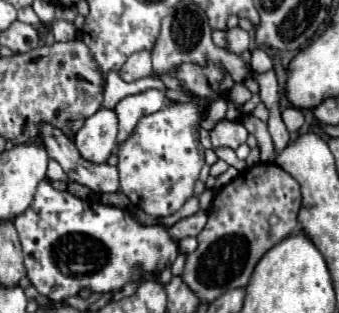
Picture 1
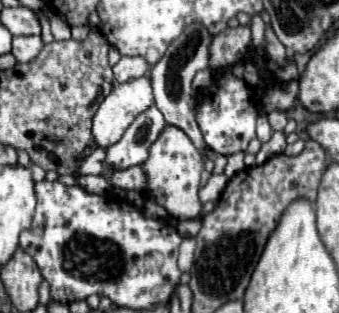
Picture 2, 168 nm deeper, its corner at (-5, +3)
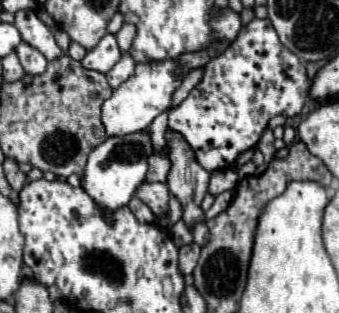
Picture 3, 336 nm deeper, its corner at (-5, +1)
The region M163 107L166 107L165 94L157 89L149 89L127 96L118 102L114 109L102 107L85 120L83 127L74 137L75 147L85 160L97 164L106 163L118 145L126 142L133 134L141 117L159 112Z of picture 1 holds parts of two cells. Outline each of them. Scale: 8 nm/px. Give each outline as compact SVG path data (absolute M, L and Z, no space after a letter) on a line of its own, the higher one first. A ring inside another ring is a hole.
M149 89L127 96L114 107L118 116L117 145L121 145L133 134L141 117L159 112L165 105L164 92Z
M102 107L85 120L74 137L75 147L85 160L106 163L116 151L118 116L115 109Z

